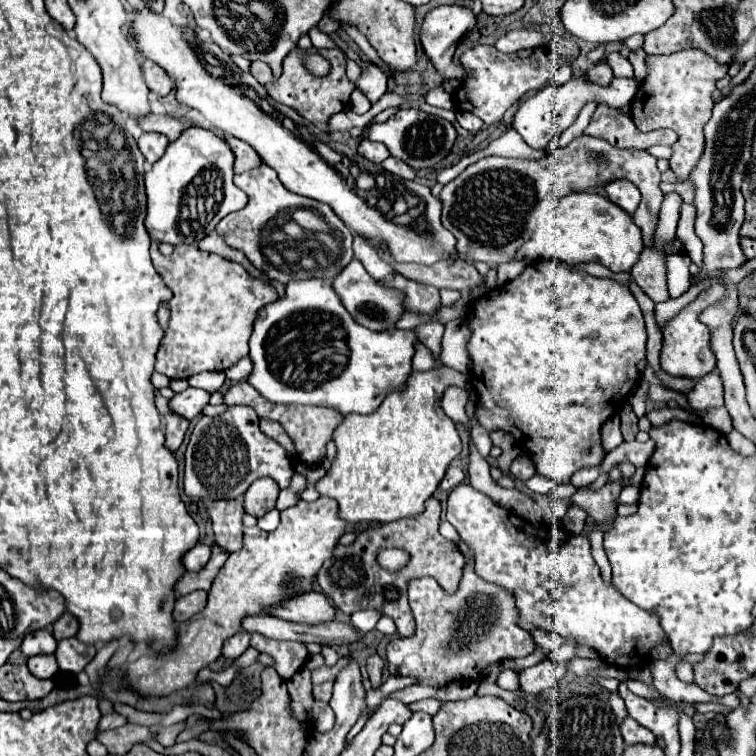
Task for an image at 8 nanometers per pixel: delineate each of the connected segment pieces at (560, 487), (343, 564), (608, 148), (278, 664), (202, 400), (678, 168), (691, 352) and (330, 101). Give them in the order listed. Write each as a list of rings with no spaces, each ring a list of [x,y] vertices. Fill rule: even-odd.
[[[561,483],[557,484],[553,488],[553,493],[549,493],[549,495],[553,495],[553,497],[557,497],[557,499],[570,499],[572,495],[577,491],[577,489],[571,485],[571,483]]]
[[[429,499],[425,501],[425,513],[419,517],[361,531],[351,545],[337,545],[317,575],[317,583],[323,595],[327,595],[333,605],[347,615],[359,609],[379,609],[395,621],[397,633],[401,637],[411,637],[415,633],[415,619],[407,603],[407,581],[429,575],[435,577],[441,587],[445,587],[445,593],[455,593],[463,573],[463,557],[457,551],[457,545],[439,533],[439,523],[441,503],[439,499]],[[381,549],[403,549],[411,555],[411,563],[399,571],[387,571],[377,563],[377,553]]]
[[[585,135],[571,141],[569,147],[539,161],[485,157],[469,165],[441,191],[441,223],[455,235],[457,255],[465,257],[465,261],[505,263],[511,261],[515,251],[527,239],[531,239],[533,233],[527,231],[527,217],[545,197],[553,197],[555,203],[569,193],[585,191],[589,187],[603,187],[607,181],[623,177],[641,189],[643,219],[635,219],[635,223],[643,231],[645,247],[653,247],[657,213],[663,201],[663,193],[659,189],[661,173],[657,169],[657,159],[643,149],[617,149],[603,139]]]
[[[259,633],[251,635],[250,646],[258,651],[265,651],[273,657],[275,665],[273,669],[279,673],[281,679],[291,679],[301,667],[305,667],[305,661],[309,659],[309,651],[305,643],[297,641],[273,641]]]
[[[189,387],[185,393],[177,393],[169,399],[169,411],[191,421],[195,419],[201,409],[209,403],[209,393],[207,391],[199,391],[195,387]]]
[[[687,49],[673,55],[649,55],[647,57],[649,75],[639,85],[635,99],[631,101],[631,119],[641,131],[653,129],[673,129],[679,135],[679,141],[673,145],[673,157],[669,159],[673,173],[685,181],[697,161],[701,159],[705,139],[703,127],[711,117],[715,105],[711,93],[715,91],[717,79],[727,75],[727,65],[719,65],[707,53],[699,49]]]
[[[711,283],[705,291],[699,293],[699,297],[689,303],[685,309],[681,309],[673,319],[669,319],[663,325],[663,349],[661,349],[661,369],[675,377],[687,377],[687,379],[699,379],[715,369],[715,355],[709,349],[709,329],[699,323],[697,315],[719,301],[725,295],[725,289],[719,283]]]
[[[295,47],[287,57],[285,57],[285,65],[283,65],[283,75],[273,83],[273,77],[269,73],[269,67],[263,61],[253,61],[251,63],[251,75],[267,89],[269,97],[275,99],[277,103],[285,103],[291,109],[295,109],[301,117],[309,119],[313,125],[317,125],[321,131],[331,133],[329,131],[329,117],[333,117],[335,113],[347,109],[349,103],[349,95],[353,93],[355,85],[347,79],[345,75],[345,55],[339,49],[317,49],[319,55],[327,57],[331,63],[331,73],[327,77],[313,77],[303,65],[301,65],[301,57],[307,51]]]

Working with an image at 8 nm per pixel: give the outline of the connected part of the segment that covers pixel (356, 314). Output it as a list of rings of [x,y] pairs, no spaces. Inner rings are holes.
[[[353,259],[335,279],[333,289],[337,291],[337,295],[341,297],[345,309],[353,315],[353,319],[371,329],[371,331],[381,331],[381,329],[395,329],[395,323],[399,321],[399,317],[407,311],[405,305],[401,305],[401,301],[405,301],[405,293],[401,293],[399,289],[393,287],[385,287],[377,281],[373,281],[373,277],[369,277],[369,273],[365,271],[365,267],[361,265],[361,261]]]

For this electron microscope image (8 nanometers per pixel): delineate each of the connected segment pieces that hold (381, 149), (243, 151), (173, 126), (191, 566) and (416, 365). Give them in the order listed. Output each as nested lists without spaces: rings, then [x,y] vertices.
[[[361,139],[361,141],[359,141],[357,153],[361,153],[365,159],[369,159],[369,161],[373,161],[373,163],[381,163],[383,159],[389,157],[389,151],[387,151],[385,145],[373,143],[373,141],[369,141],[369,139]]]
[[[217,131],[217,135],[225,137],[225,143],[233,149],[233,155],[235,155],[235,163],[233,163],[233,171],[235,173],[245,173],[245,171],[251,171],[251,169],[257,169],[261,165],[261,157],[253,151],[253,147],[249,147],[245,141],[241,139],[235,139],[235,137],[227,137],[225,133]]]
[[[151,113],[149,117],[139,117],[137,125],[143,131],[155,131],[155,133],[165,135],[169,141],[175,141],[179,137],[179,133],[183,133],[185,129],[189,129],[189,127],[193,127],[197,123],[175,119],[175,117],[169,117],[169,115],[153,115]]]
[[[197,543],[193,549],[189,549],[185,555],[183,555],[183,567],[187,571],[199,571],[205,567],[205,563],[209,561],[209,545],[205,543]]]
[[[419,345],[413,357],[413,371],[427,371],[433,369],[435,361],[433,361],[433,353],[429,353],[429,349],[425,349],[425,345]]]

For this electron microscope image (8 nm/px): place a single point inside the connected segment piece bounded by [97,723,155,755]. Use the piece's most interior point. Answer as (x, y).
(119, 741)

